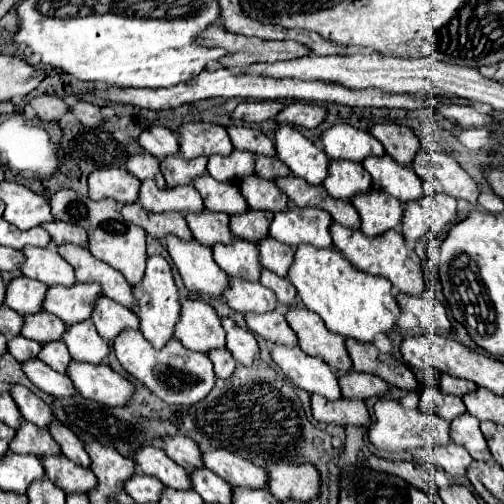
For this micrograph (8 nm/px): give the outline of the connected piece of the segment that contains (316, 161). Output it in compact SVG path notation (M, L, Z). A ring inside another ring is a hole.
M290 124L276 126L276 156L292 170L294 176L304 178L308 184L322 184L328 174L328 156L312 140L304 138Z

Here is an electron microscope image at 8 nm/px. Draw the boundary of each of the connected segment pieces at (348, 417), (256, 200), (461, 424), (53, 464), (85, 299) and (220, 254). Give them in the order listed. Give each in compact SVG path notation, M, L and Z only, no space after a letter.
M312 394L310 402L312 414L318 422L334 422L340 426L366 426L370 420L370 414L362 400L348 400L344 396L340 400L324 400L322 396Z
M252 174L240 180L238 188L250 208L272 212L282 212L284 208L288 208L288 196L284 196L284 192L280 192L280 188L276 188L276 182L272 180L260 180L260 176Z
M464 412L464 416L458 416L458 420L452 420L450 422L450 432L452 432L452 442L456 444L462 444L470 456L474 460L492 460L492 454L490 454L490 448L478 428L478 420Z
M42 456L42 466L46 470L46 476L60 486L66 494L70 492L90 492L96 486L96 476L66 456Z
M72 284L72 288L50 286L48 296L44 296L44 310L64 320L64 324L76 324L88 320L92 314L92 304L100 296L100 284Z
M232 238L230 244L214 244L212 248L216 264L228 274L238 276L250 282L256 282L260 278L260 256L254 242Z

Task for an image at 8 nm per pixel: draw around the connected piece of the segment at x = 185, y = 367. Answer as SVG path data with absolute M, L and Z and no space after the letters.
M124 330L114 340L114 352L118 362L130 376L152 390L154 396L174 406L190 406L200 402L204 396L208 396L216 382L210 358L204 352L188 352L188 348L184 348L176 338L172 338L164 348L156 350L152 348L152 344L148 344L148 340L144 340L138 330Z

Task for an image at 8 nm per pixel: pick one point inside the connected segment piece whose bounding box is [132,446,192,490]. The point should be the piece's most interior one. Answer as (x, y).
(153, 461)

